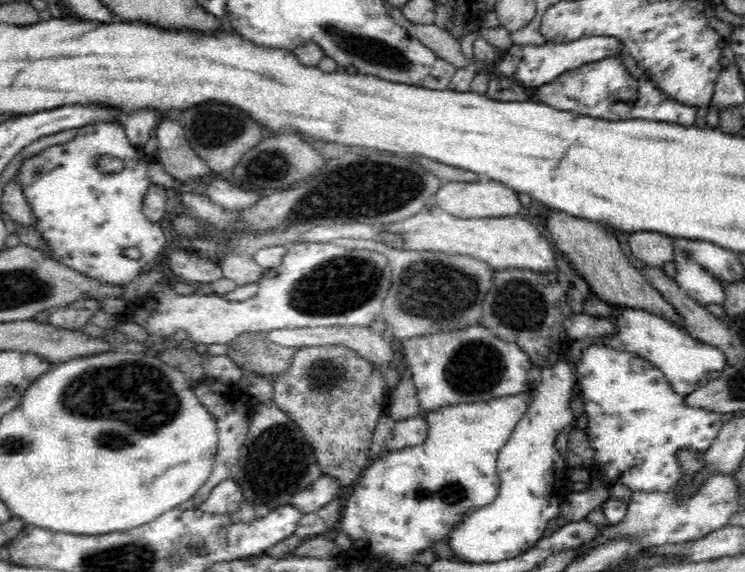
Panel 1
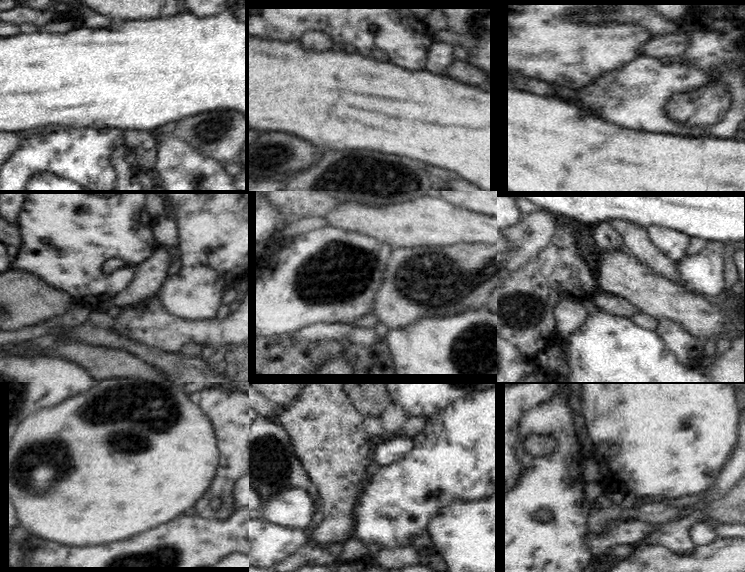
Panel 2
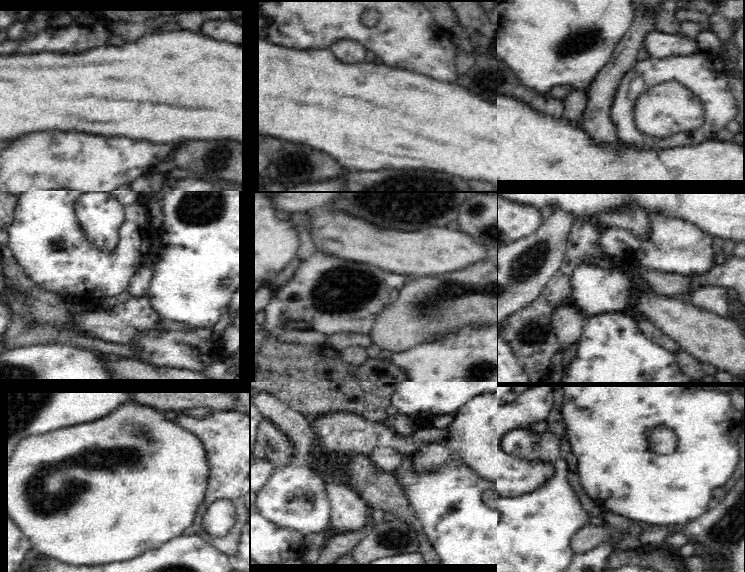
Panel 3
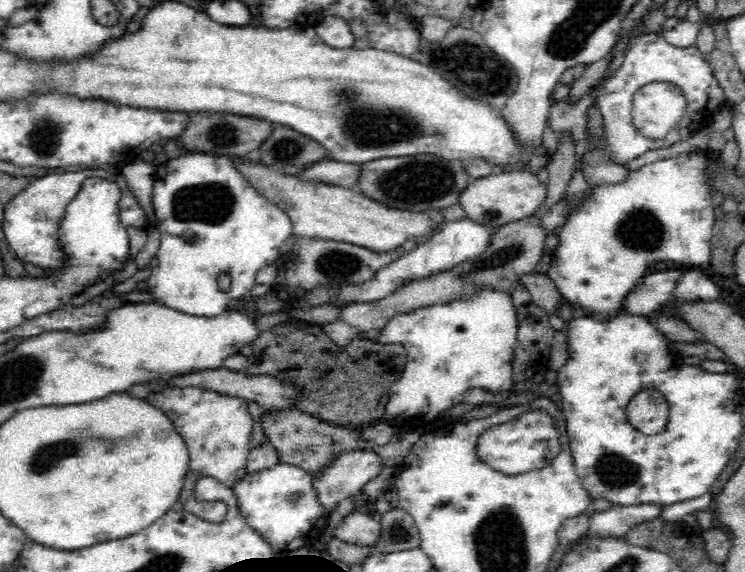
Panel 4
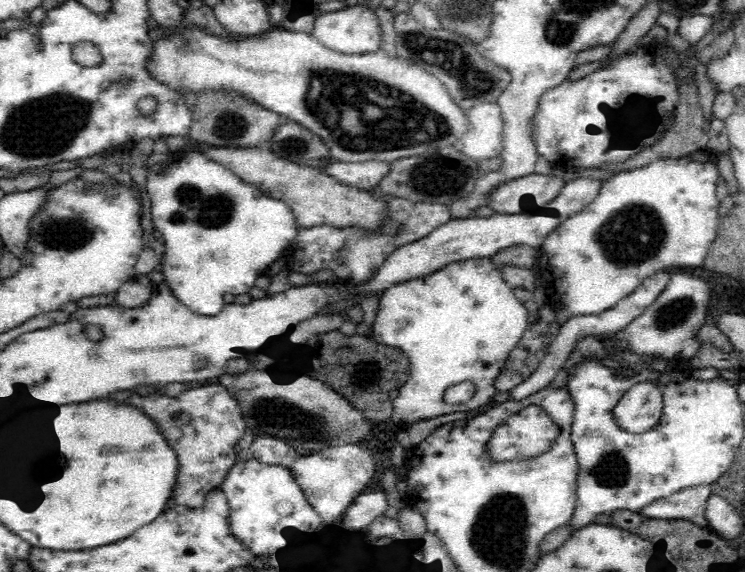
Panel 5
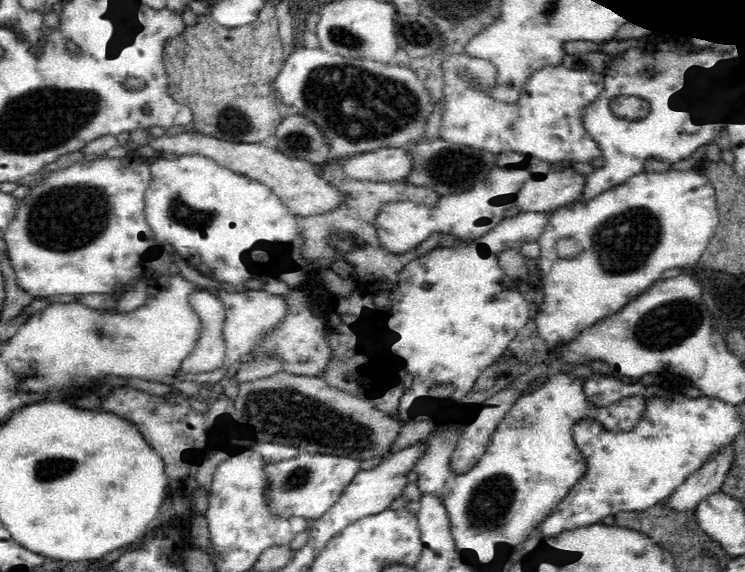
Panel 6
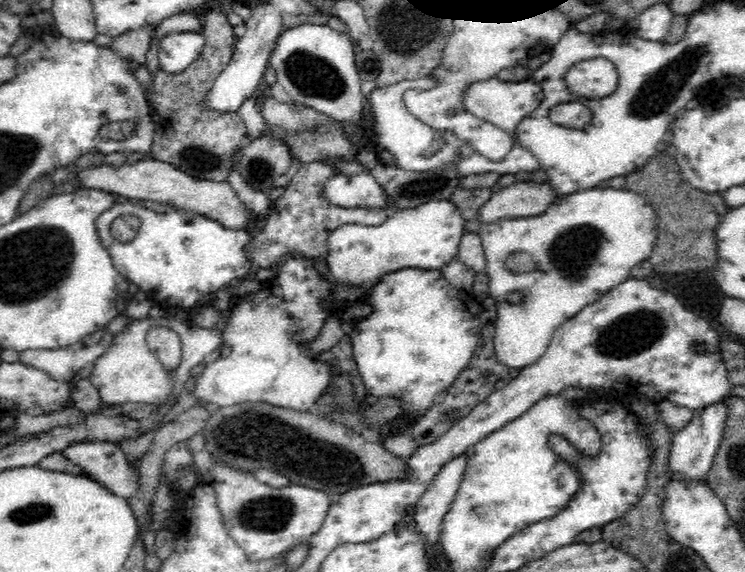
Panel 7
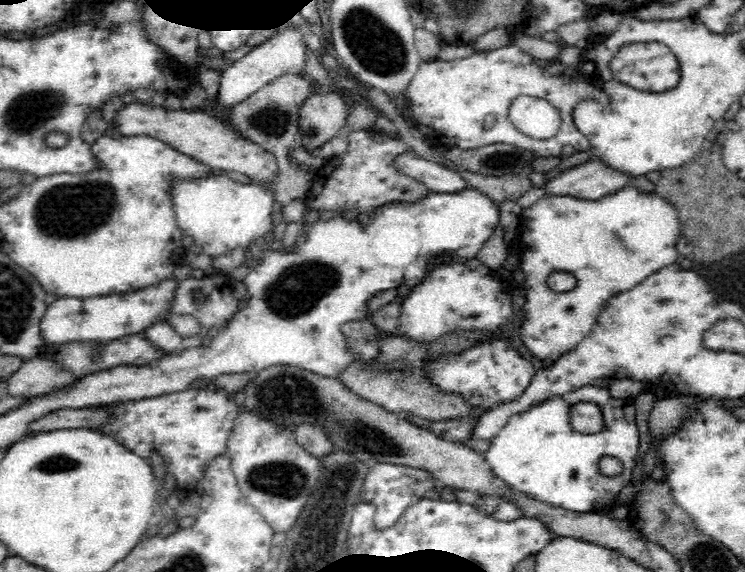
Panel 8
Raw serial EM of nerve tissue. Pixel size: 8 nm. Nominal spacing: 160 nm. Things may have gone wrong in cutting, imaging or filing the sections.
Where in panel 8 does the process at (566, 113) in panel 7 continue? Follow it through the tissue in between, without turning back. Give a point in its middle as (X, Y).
(447, 101)

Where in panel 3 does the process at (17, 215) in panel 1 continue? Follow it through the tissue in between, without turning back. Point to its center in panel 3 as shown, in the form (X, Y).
(70, 162)

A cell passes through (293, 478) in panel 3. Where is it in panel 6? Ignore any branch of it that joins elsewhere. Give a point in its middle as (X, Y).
(242, 527)

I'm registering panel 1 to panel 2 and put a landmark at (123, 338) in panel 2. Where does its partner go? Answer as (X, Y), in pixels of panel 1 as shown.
(114, 324)

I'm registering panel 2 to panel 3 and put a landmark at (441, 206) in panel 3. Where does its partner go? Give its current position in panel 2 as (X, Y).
(418, 189)

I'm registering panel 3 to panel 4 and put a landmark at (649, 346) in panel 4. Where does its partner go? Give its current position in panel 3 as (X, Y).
(655, 365)

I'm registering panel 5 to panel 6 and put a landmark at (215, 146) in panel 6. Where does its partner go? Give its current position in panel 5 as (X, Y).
(220, 147)

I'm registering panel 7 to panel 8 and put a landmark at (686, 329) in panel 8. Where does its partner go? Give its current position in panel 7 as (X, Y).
(650, 337)

